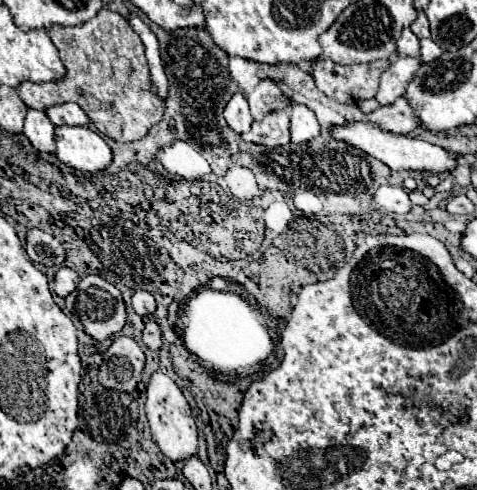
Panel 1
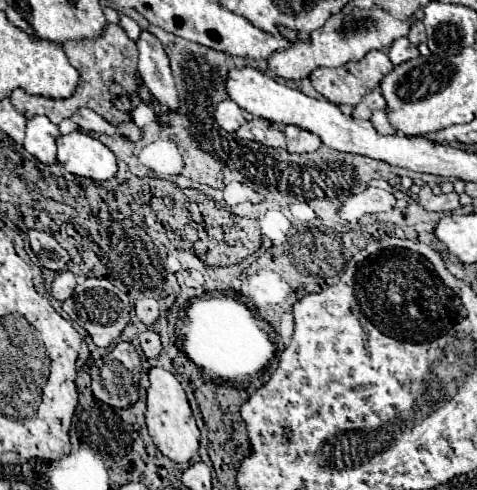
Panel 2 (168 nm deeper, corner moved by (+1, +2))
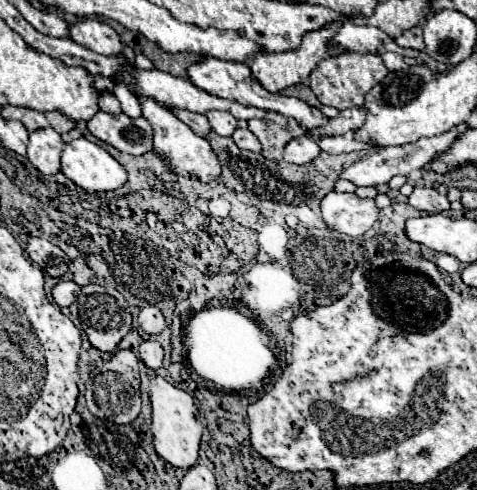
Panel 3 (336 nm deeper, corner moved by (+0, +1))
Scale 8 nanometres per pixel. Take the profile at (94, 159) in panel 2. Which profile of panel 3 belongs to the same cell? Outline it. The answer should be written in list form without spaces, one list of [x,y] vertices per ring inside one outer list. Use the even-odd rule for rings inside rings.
[[[75,139],[63,147],[61,173],[89,193],[113,191],[127,181],[127,171],[103,147]]]

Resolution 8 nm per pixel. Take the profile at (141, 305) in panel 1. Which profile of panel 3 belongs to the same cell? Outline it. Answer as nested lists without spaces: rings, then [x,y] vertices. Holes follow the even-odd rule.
[[[147,305],[139,311],[139,325],[143,331],[147,331],[149,335],[155,335],[159,331],[165,329],[165,317],[159,311],[159,307],[155,305]]]

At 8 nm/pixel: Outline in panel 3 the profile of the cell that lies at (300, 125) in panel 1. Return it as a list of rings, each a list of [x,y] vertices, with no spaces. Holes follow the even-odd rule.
[[[301,135],[301,137],[291,139],[291,141],[285,145],[283,159],[285,159],[287,163],[305,165],[305,163],[311,163],[319,153],[321,153],[321,149],[319,149],[317,141],[313,141],[313,139],[307,137],[307,135]]]

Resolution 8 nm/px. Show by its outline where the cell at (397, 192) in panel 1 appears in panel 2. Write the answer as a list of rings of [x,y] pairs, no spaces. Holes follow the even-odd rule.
[[[366,188],[358,194],[352,194],[338,210],[338,216],[350,224],[354,224],[354,218],[360,218],[364,214],[380,214],[394,208],[396,198],[392,192],[380,190],[380,188]]]

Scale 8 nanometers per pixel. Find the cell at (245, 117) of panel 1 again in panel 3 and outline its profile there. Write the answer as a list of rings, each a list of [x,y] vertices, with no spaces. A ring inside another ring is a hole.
[[[209,111],[205,115],[207,115],[207,119],[217,135],[231,137],[233,131],[237,129],[237,119],[229,111]]]

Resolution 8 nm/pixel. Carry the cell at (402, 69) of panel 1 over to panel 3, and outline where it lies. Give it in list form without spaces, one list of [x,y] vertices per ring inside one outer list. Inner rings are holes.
[[[365,107],[345,109],[345,111],[339,113],[339,117],[329,119],[329,123],[323,125],[321,129],[317,129],[315,133],[313,133],[313,131],[307,131],[307,135],[313,137],[313,139],[317,139],[317,137],[315,137],[317,133],[323,133],[323,135],[343,135],[343,133],[347,133],[347,131],[359,129],[359,127],[365,123],[365,117],[367,117],[367,109],[365,109]]]

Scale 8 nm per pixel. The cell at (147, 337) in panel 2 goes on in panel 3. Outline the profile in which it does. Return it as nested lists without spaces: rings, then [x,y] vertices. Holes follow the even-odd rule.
[[[147,339],[139,345],[139,357],[147,367],[159,369],[163,363],[163,347],[155,339]]]

